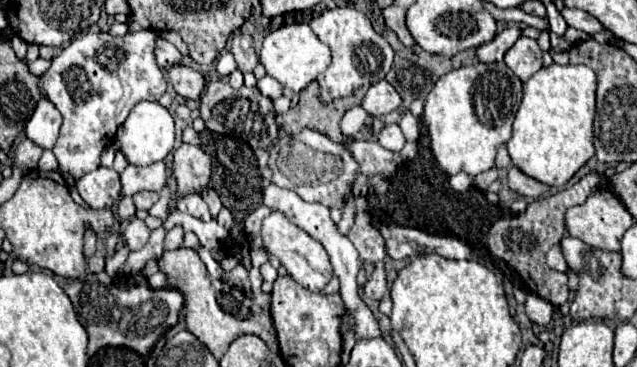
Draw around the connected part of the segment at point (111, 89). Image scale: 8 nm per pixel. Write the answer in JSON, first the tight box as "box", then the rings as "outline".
{"box":[41,30,167,180],"outline":[[[153,30],[129,32],[125,36],[111,36],[107,32],[87,32],[85,36],[73,40],[67,48],[61,50],[59,56],[53,58],[51,68],[41,76],[41,86],[45,90],[45,96],[59,108],[63,116],[61,132],[53,148],[61,172],[69,172],[79,180],[83,174],[99,168],[101,152],[111,146],[117,128],[125,122],[131,108],[141,100],[159,100],[165,94],[167,80],[155,62],[157,36],[159,32]]]}

